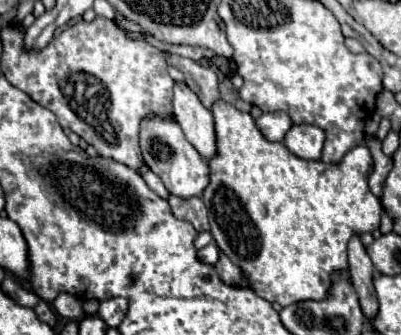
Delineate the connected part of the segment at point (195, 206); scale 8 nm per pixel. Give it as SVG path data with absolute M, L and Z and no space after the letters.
M169 194L167 202L169 202L171 212L175 214L175 218L191 222L197 232L209 232L211 230L209 220L207 220L207 208L205 208L205 204L199 196L179 198L175 194Z

